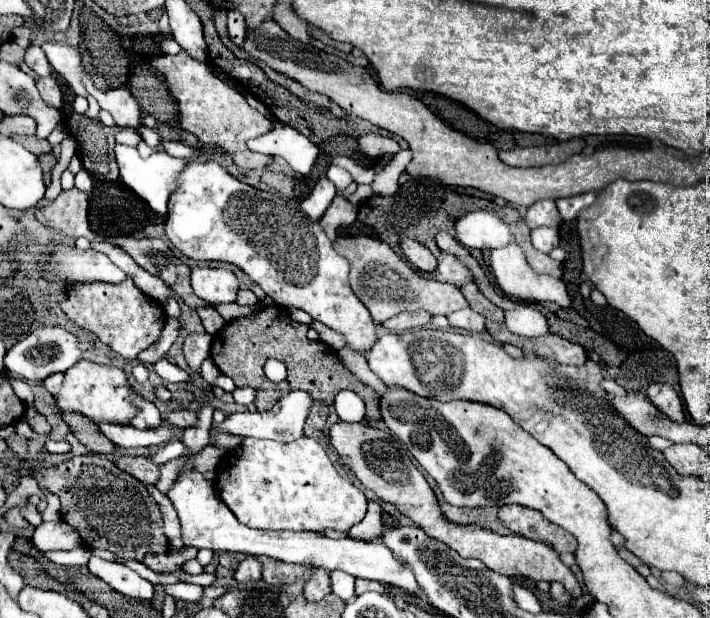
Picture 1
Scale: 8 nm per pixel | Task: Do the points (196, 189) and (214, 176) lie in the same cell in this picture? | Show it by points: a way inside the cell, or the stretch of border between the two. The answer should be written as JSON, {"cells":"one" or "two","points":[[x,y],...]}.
{"cells":"one","points":[[204,182]]}

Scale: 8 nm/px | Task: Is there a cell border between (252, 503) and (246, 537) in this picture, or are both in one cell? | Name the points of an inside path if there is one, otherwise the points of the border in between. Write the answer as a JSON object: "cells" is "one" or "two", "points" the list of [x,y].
{"cells":"two","points":[[214,482],[219,498],[233,512],[235,518],[249,528],[260,529],[260,531],[290,530],[323,533]]}

